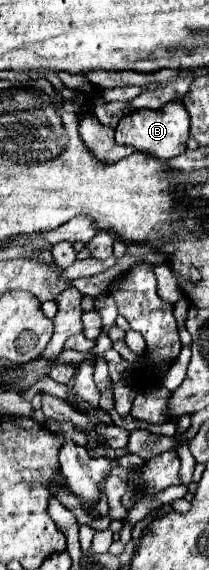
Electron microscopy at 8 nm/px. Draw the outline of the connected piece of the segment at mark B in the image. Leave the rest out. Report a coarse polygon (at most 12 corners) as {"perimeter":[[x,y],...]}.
{"perimeter":[[180,102],[136,110],[116,142],[168,160],[186,150],[190,116]]}

